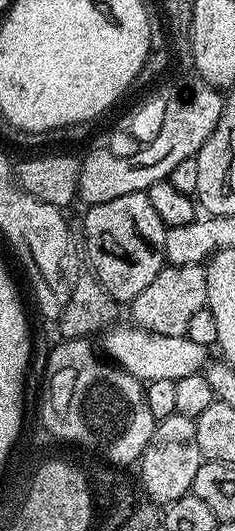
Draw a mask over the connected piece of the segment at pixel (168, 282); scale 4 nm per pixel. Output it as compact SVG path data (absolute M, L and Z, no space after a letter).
M172 264L165 266L137 294L137 298L130 301L131 316L136 325L144 328L146 332L161 334L162 336L185 336L189 326L189 318L197 314L207 306L207 269L203 264L190 264L189 266L177 266Z

